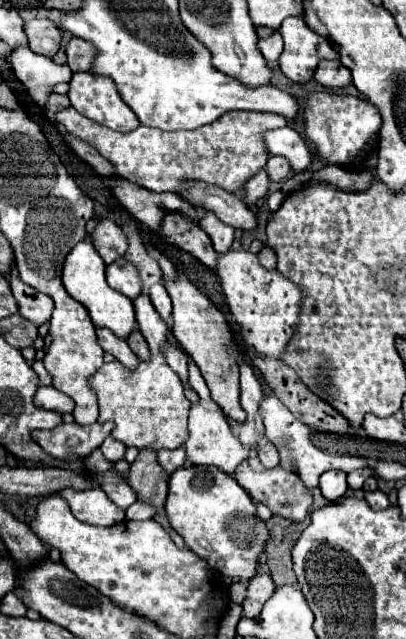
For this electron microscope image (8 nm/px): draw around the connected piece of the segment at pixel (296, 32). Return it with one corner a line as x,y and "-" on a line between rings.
301,17
285,19
279,33
283,35
285,41
285,49
279,57
279,67
283,75
295,83
311,81
319,61
323,59
339,61
333,43
321,37
319,33
313,33
313,29
309,29

